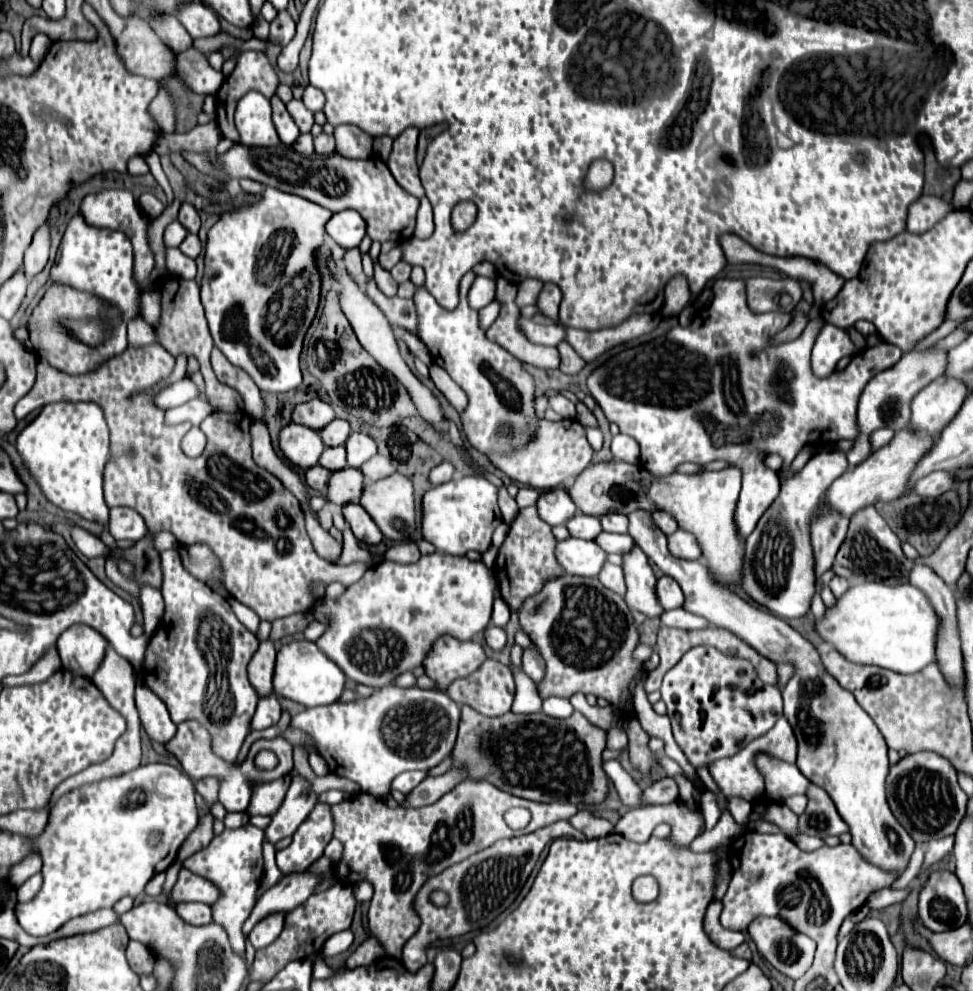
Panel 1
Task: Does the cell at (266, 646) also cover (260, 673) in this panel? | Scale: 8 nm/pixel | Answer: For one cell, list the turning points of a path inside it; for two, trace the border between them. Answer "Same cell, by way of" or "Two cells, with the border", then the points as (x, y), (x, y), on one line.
Same cell, by way of (256, 670)

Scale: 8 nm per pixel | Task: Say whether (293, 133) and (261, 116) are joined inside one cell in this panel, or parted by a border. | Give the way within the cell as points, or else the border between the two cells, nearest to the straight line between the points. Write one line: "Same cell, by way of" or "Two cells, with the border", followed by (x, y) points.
Two cells, with the border (270, 98), (273, 123), (275, 124), (275, 129), (279, 134), (280, 142)

